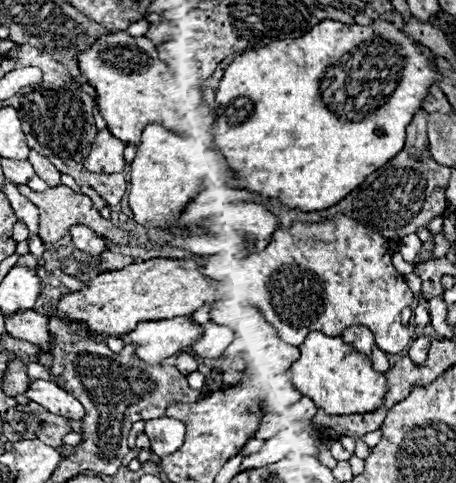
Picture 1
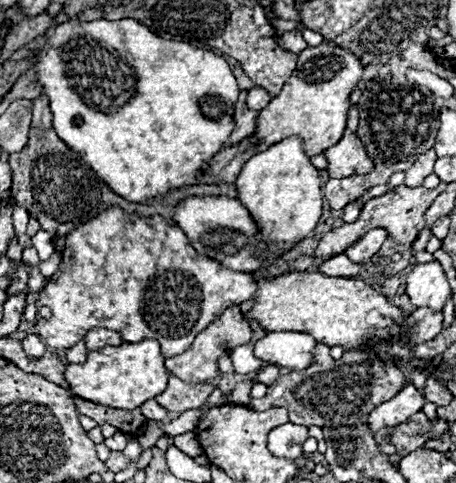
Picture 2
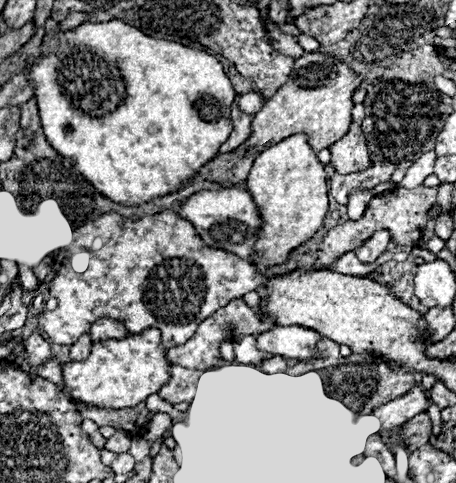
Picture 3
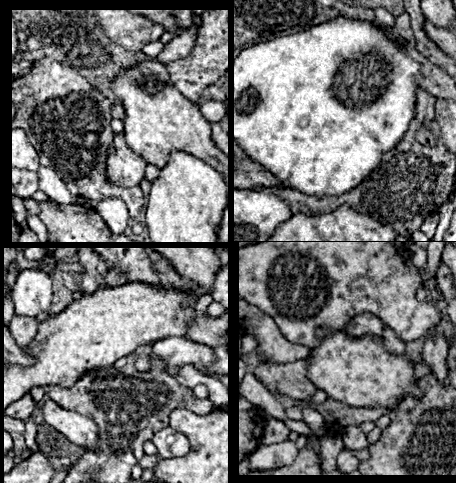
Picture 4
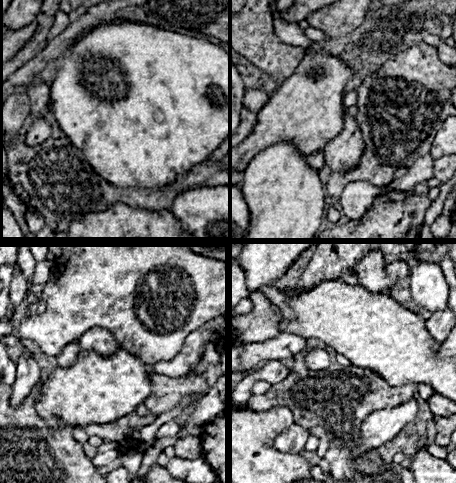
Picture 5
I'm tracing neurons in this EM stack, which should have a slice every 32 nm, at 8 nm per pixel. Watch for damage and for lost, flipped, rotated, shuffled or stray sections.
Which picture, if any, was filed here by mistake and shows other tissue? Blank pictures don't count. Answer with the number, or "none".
none

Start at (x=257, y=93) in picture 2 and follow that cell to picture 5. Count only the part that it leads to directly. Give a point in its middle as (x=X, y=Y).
(x=255, y=99)

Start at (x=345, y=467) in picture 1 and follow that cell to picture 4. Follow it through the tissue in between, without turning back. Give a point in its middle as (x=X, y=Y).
(x=346, y=463)

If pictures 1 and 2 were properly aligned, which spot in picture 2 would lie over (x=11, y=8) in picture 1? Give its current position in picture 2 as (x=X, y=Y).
(x=429, y=10)

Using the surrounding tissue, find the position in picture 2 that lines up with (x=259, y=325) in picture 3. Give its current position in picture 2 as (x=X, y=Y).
(x=253, y=334)

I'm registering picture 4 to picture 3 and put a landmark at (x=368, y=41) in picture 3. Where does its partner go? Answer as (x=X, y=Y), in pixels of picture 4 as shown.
(x=91, y=47)

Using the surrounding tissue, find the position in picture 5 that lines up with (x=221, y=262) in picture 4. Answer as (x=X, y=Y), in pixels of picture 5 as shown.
(x=241, y=258)

